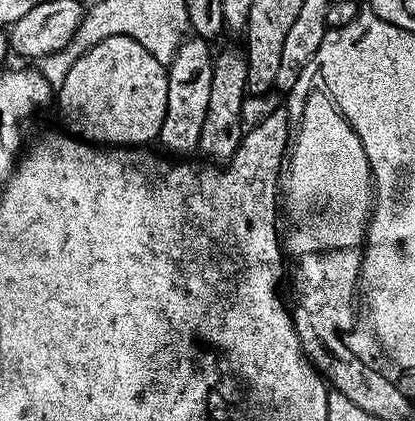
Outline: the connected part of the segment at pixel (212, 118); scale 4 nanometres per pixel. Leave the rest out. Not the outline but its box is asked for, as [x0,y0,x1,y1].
[197,48,248,163]

